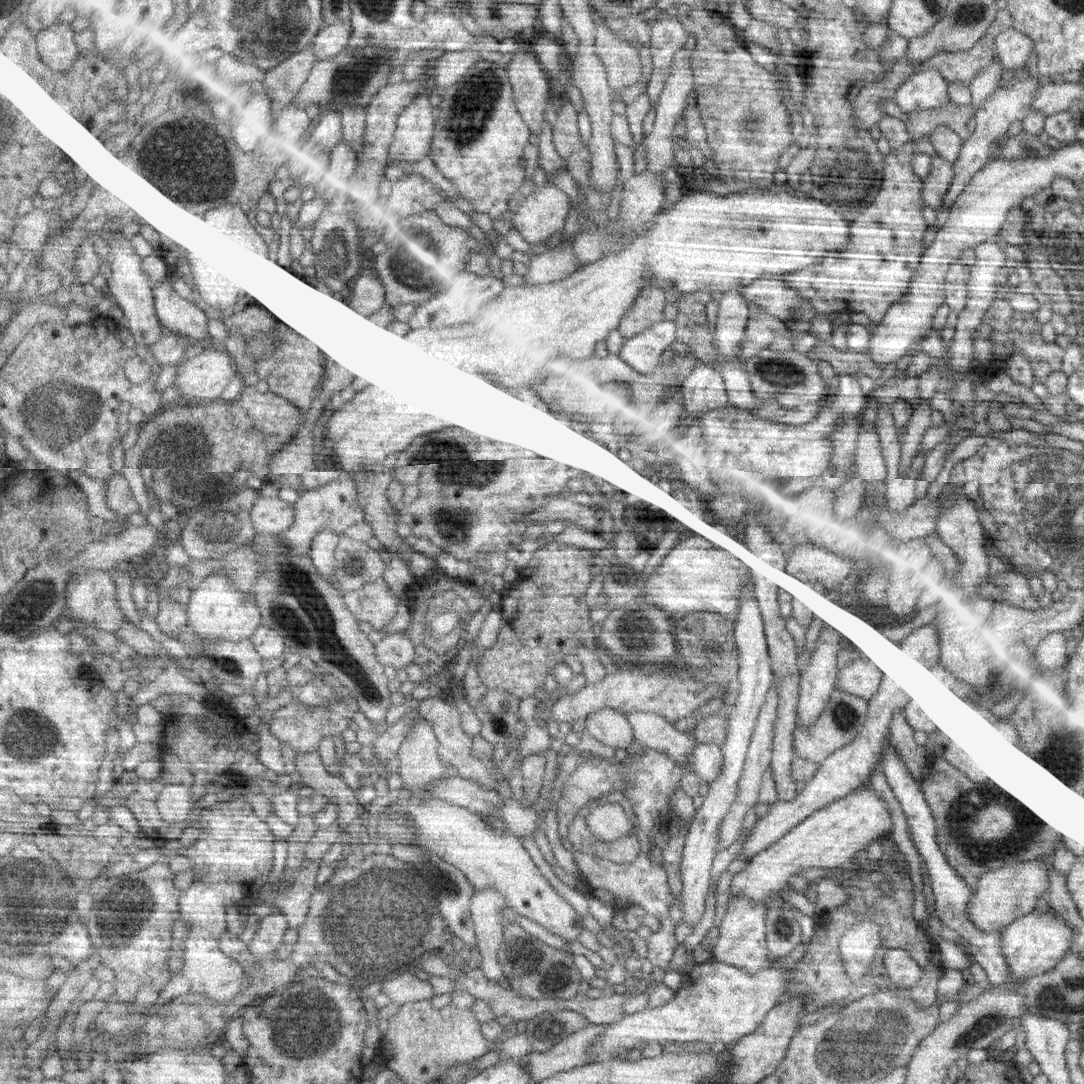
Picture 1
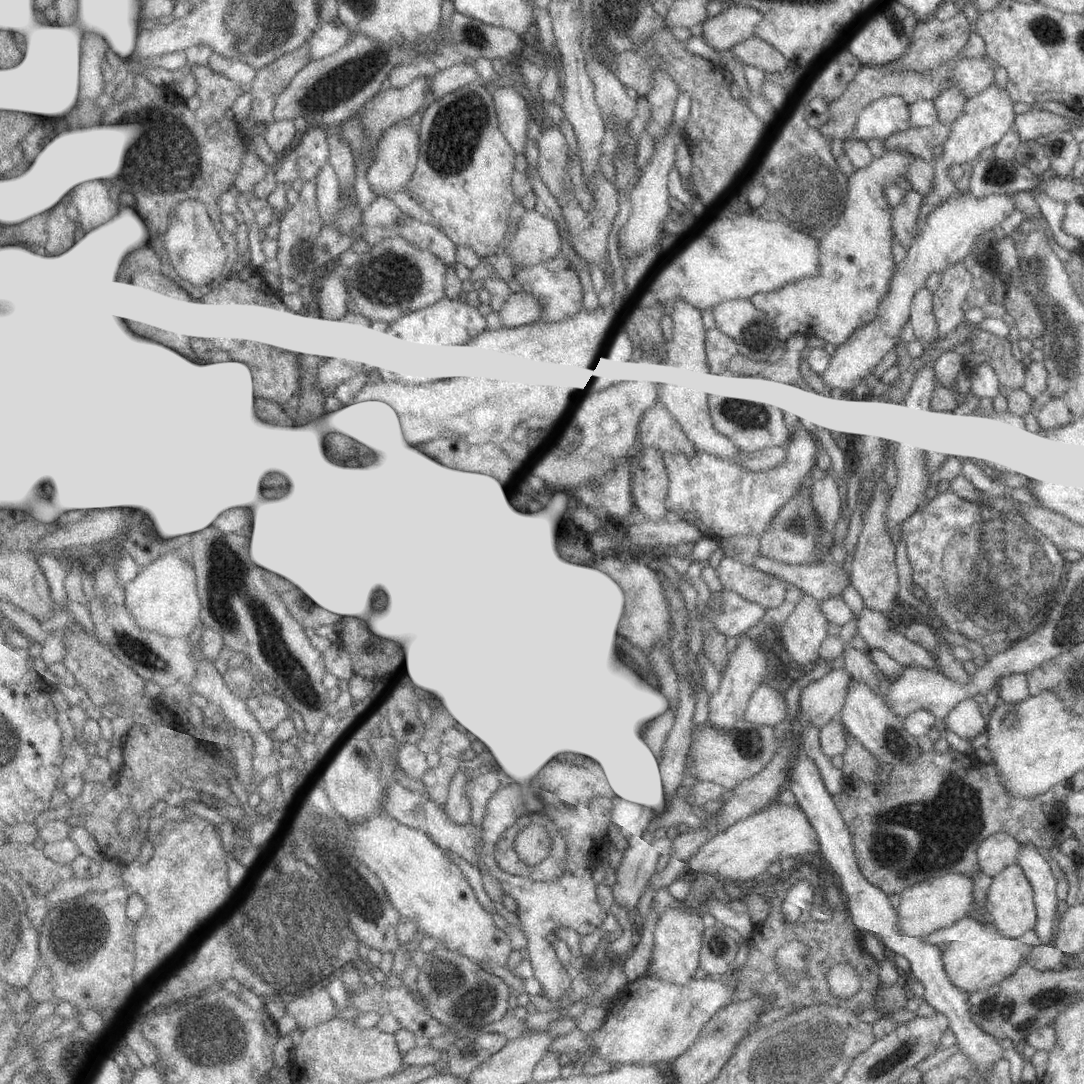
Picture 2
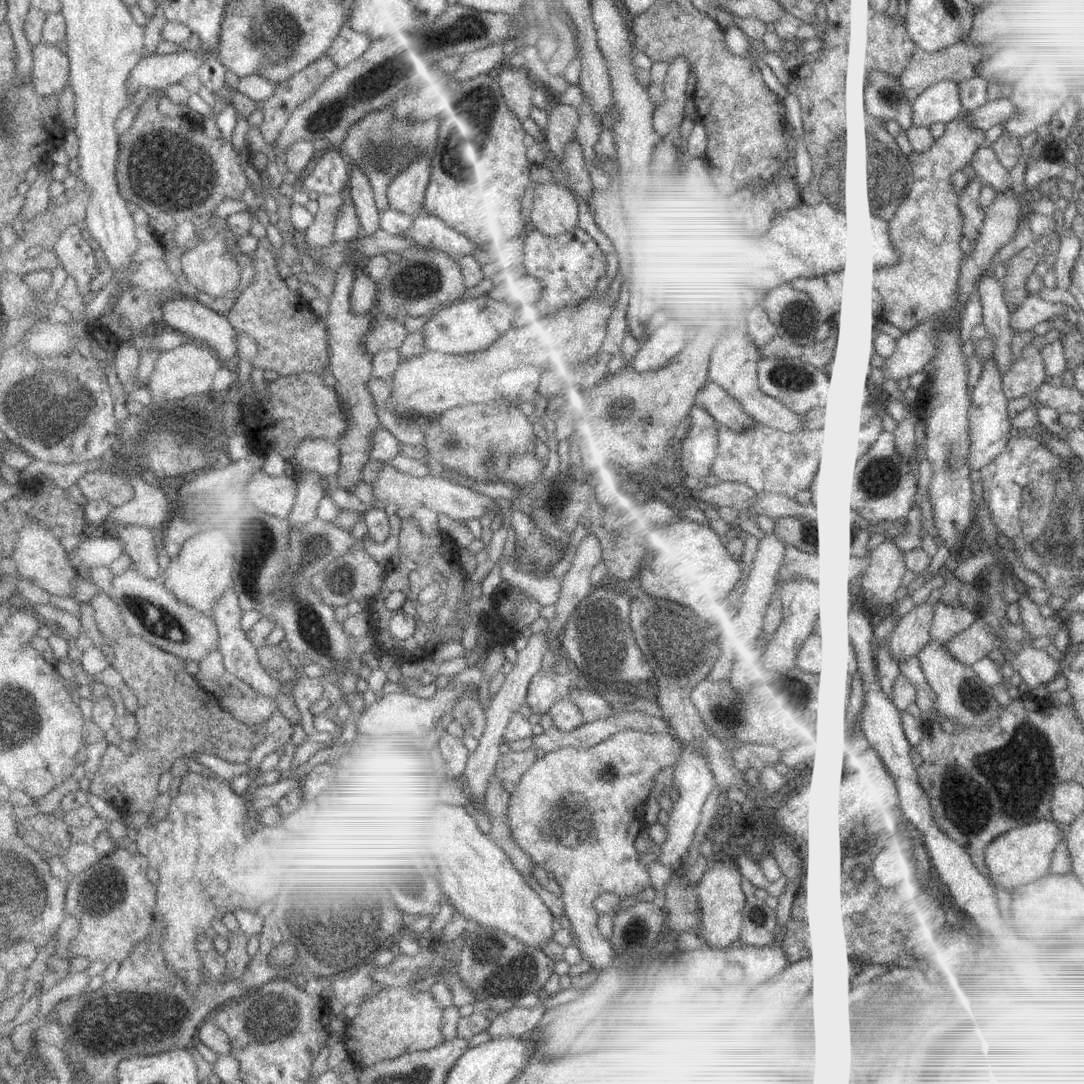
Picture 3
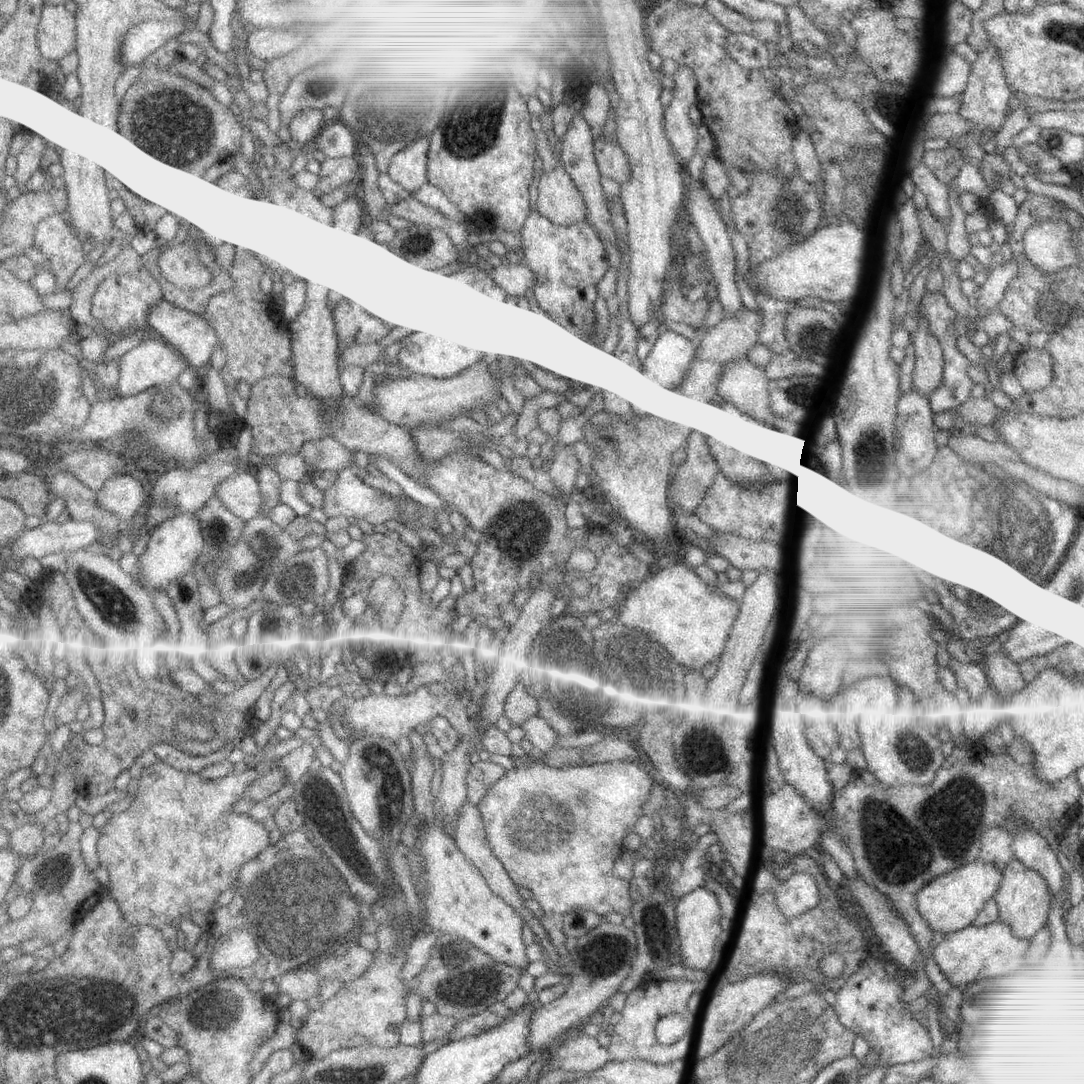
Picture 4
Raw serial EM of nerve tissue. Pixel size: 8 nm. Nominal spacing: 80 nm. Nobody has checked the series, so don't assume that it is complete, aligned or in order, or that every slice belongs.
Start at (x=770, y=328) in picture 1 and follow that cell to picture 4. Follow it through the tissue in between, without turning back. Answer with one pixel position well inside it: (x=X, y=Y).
(x=773, y=333)

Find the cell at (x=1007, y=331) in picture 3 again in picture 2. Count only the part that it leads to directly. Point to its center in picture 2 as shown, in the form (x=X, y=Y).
(x=921, y=320)

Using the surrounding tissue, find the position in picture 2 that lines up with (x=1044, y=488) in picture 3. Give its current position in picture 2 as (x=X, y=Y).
(x=968, y=544)

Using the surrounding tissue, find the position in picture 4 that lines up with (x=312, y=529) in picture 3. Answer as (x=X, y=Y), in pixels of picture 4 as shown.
(x=272, y=532)

